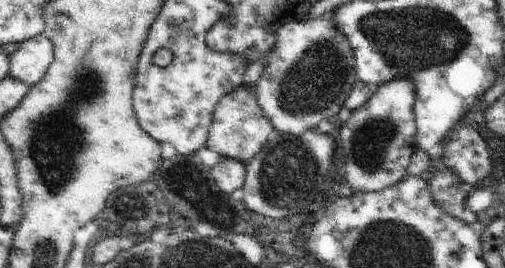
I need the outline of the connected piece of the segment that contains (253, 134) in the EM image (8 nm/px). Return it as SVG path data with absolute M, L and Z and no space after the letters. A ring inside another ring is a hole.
M240 85L217 104L213 121L207 132L205 146L218 156L233 158L233 160L248 164L265 146L265 142L269 141L273 131L271 120L263 116L261 106L257 104L257 96L255 96L253 87Z

